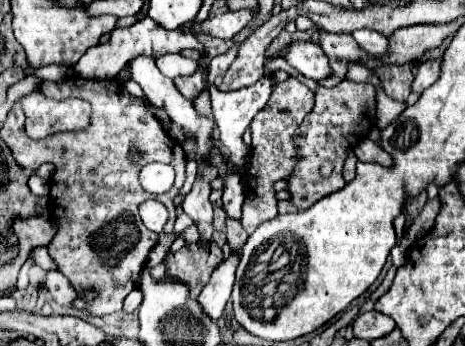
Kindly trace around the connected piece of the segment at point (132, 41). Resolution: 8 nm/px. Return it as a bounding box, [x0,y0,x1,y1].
[73,16,206,80]

